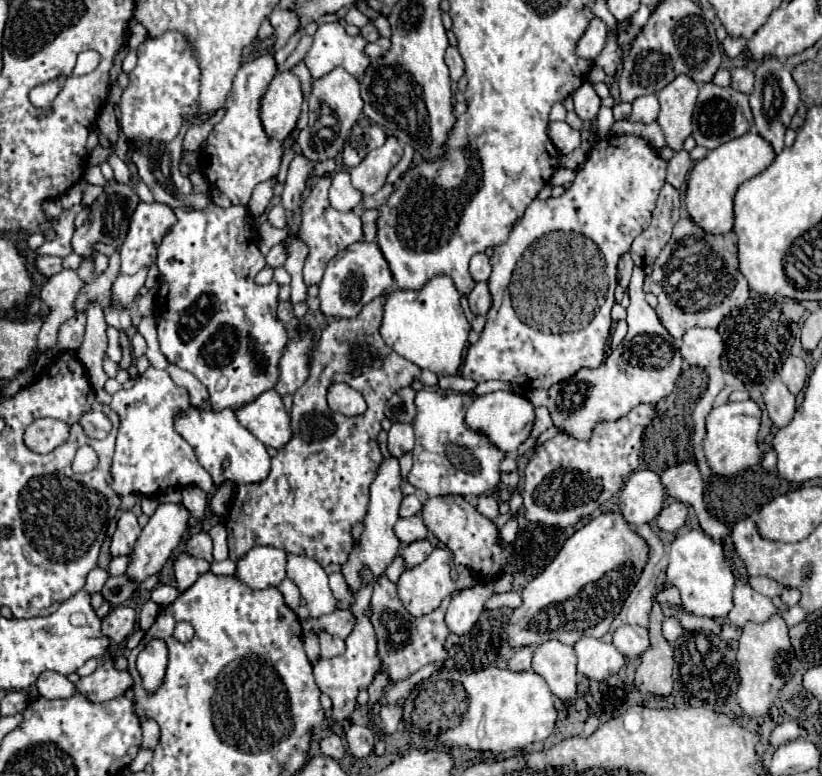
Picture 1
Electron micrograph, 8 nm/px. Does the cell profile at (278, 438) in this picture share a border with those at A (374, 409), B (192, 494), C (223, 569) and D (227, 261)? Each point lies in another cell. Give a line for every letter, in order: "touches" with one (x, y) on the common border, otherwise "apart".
A: touches (291, 432)
B: apart
C: apart
D: touches (253, 399)

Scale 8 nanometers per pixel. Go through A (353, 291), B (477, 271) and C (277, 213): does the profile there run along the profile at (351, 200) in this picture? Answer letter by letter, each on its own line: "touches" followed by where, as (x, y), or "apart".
A: apart
B: apart
C: apart

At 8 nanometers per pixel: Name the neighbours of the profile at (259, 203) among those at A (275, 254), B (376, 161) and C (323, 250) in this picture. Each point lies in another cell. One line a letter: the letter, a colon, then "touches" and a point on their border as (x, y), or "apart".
A: apart
B: apart
C: apart

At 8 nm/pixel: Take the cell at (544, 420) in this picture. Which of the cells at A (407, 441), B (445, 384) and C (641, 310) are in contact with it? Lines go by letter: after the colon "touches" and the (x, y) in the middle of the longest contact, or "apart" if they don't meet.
A: apart
B: apart
C: touches (547, 412)

